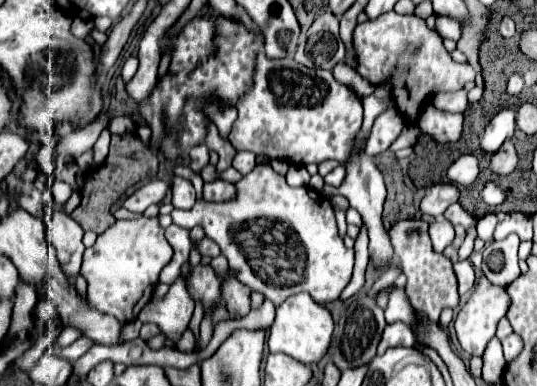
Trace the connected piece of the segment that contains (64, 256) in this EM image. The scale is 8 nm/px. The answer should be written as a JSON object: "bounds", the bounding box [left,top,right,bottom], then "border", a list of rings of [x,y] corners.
{"bounds":[45,208,83,276],"border":[[[45,208],[47,220],[47,238],[53,242],[53,250],[61,262],[61,268],[67,276],[79,276],[83,262],[83,228],[61,210]]]}

